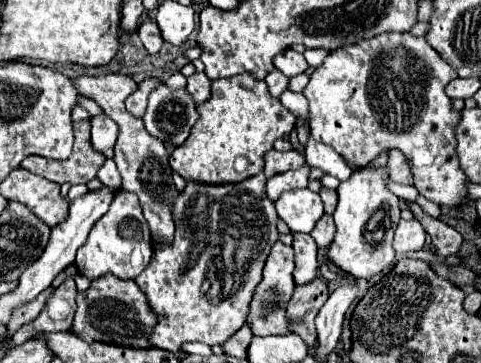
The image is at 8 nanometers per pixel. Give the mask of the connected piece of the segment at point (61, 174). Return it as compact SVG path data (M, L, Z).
M91 120L73 122L75 130L75 146L71 158L57 162L43 156L27 156L21 166L29 172L35 172L51 182L63 184L87 184L93 180L99 172L99 168L105 162L105 156L97 152L91 144Z

